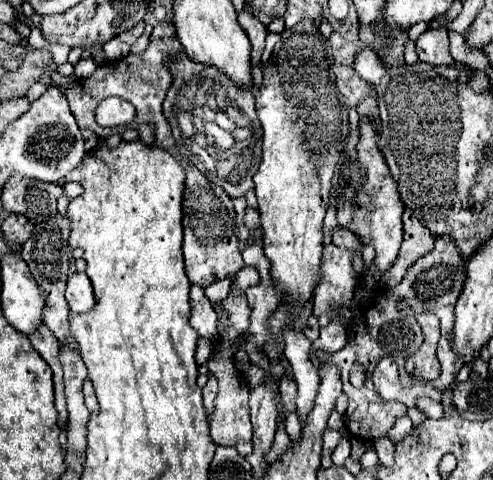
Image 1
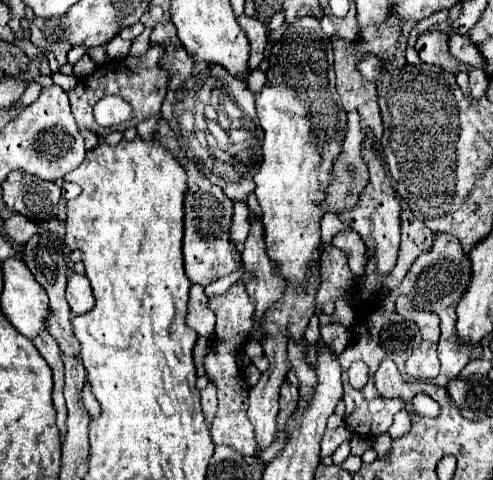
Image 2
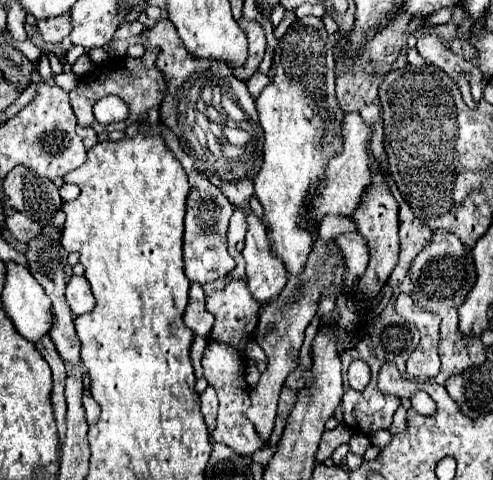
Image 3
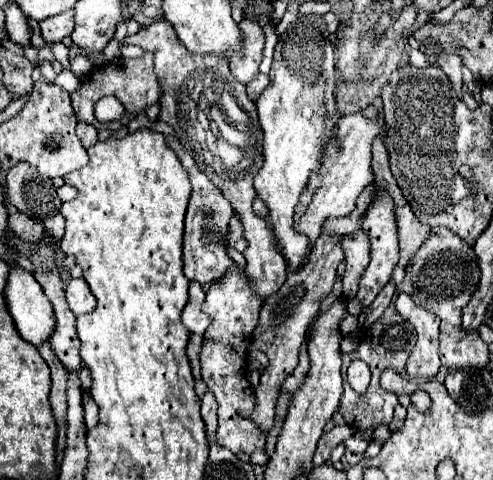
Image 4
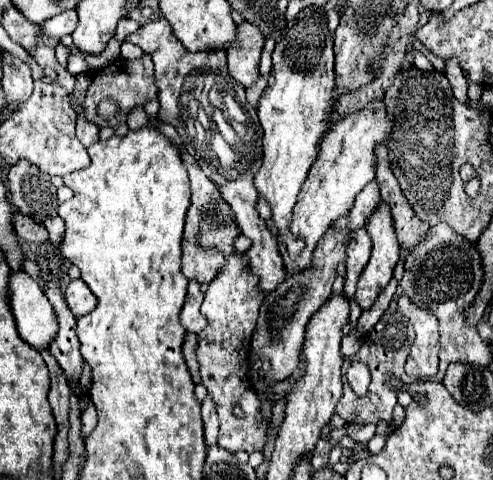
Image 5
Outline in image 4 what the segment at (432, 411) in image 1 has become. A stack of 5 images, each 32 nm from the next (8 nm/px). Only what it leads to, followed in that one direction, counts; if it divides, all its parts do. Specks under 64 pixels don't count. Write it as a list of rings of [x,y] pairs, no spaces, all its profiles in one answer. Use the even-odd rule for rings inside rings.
[[[417,392],[413,394],[412,404],[417,408],[420,412],[427,412],[431,407],[431,399],[429,395],[425,392]]]

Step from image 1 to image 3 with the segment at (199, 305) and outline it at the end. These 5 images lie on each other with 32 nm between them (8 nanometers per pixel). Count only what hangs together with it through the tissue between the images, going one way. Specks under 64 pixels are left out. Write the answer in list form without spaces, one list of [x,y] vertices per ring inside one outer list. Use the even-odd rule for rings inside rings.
[[[200,284],[190,286],[190,300],[188,300],[188,308],[184,314],[184,324],[190,330],[194,330],[198,336],[204,336],[204,338],[212,330],[214,316],[206,310],[206,296]]]

